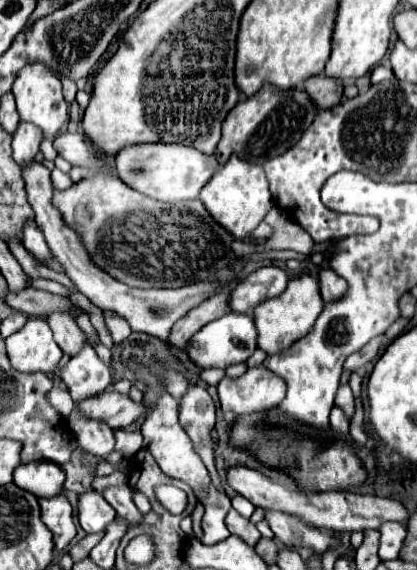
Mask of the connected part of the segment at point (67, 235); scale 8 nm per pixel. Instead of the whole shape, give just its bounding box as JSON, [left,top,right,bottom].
[21,162,223,340]

